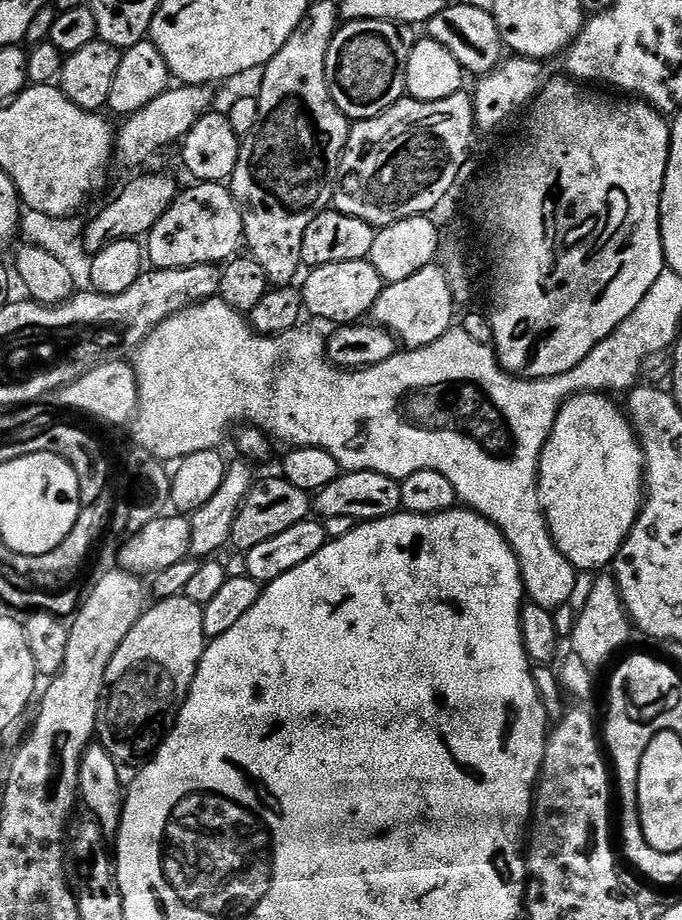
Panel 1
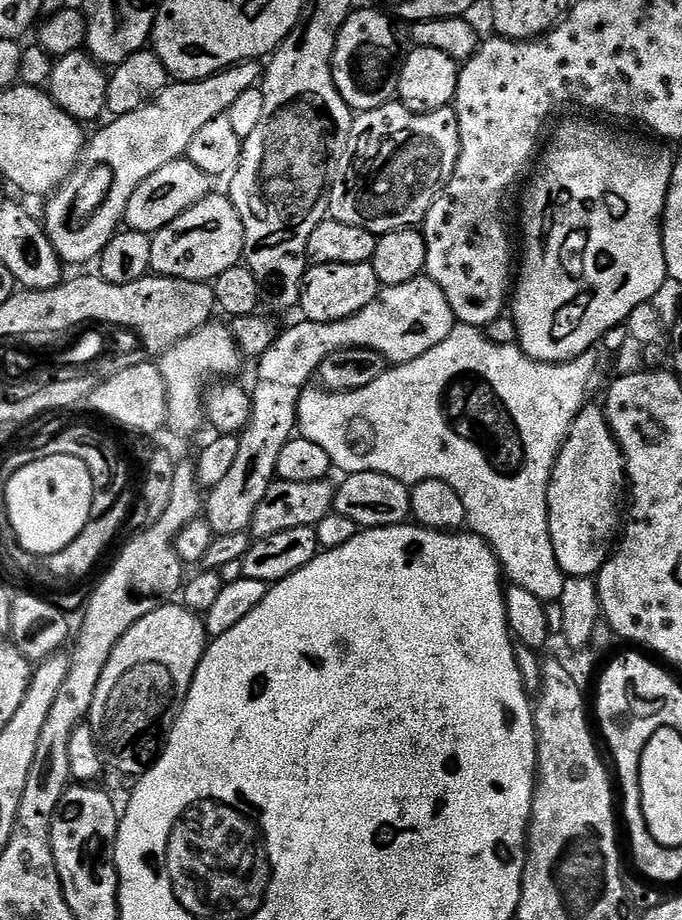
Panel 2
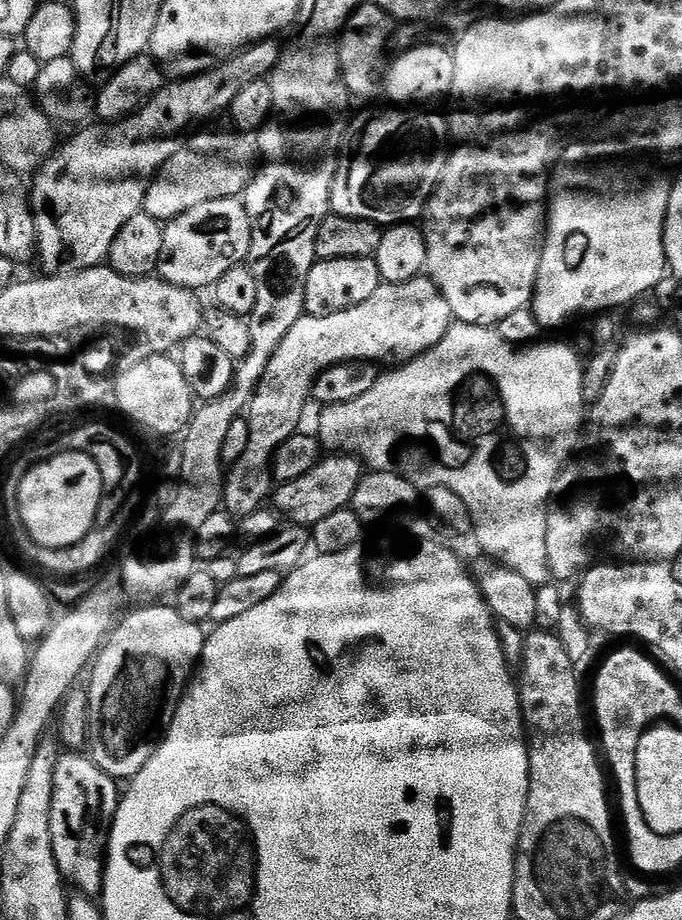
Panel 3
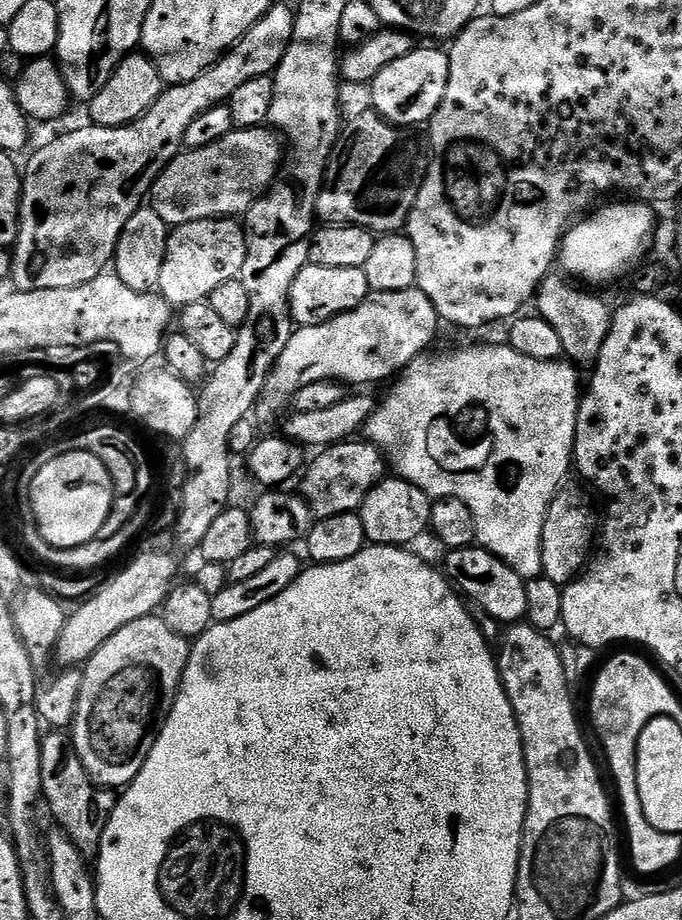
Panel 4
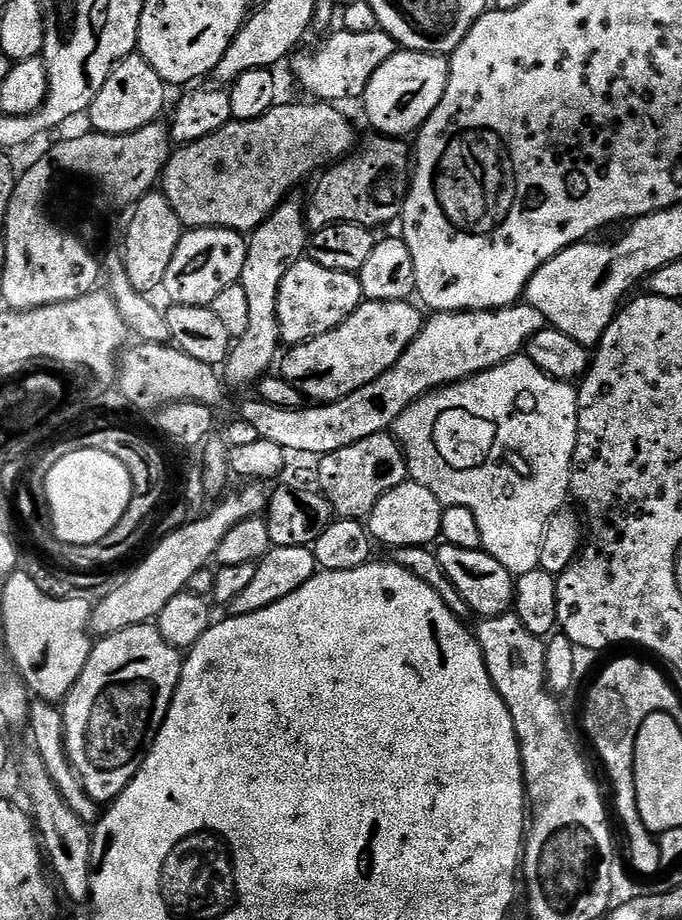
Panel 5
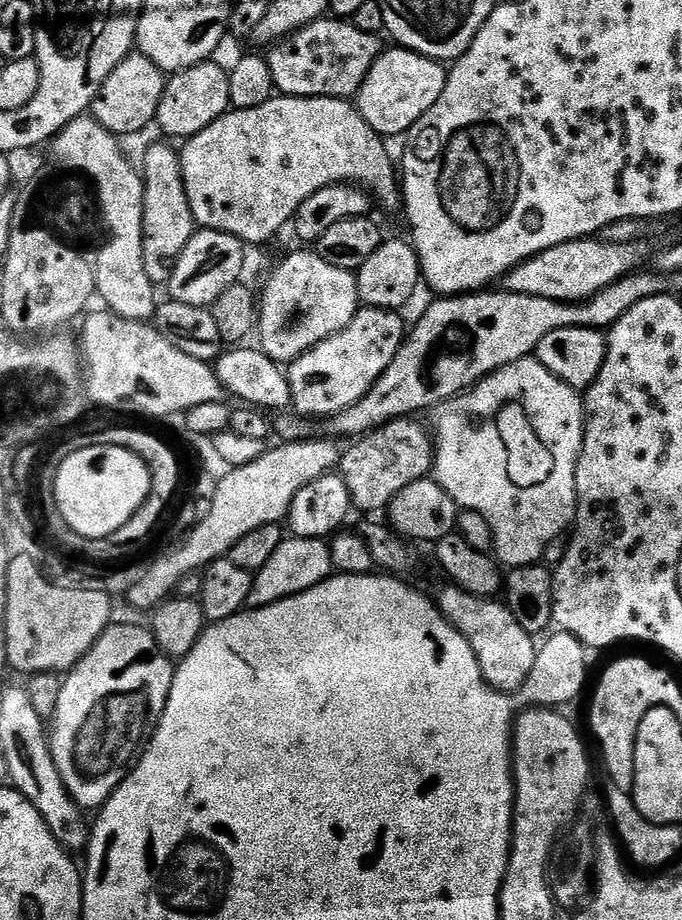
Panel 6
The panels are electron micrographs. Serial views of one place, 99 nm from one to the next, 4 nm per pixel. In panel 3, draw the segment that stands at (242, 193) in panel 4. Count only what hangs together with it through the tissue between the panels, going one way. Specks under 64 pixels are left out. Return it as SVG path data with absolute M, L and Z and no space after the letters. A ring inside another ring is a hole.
M181 150L172 155L146 190L143 215L154 220L167 222L186 214L186 210L194 210L194 206L202 206L215 200L232 200L239 197L248 185L250 168L239 164L236 160L227 160L227 155L199 156L191 150Z

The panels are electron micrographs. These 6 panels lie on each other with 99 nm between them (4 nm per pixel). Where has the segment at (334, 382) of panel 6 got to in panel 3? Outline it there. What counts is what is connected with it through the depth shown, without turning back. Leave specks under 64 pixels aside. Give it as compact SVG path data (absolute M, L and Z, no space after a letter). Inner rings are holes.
M417 278L401 284L385 284L383 282L366 298L366 302L358 302L358 306L350 306L350 310L338 310L338 314L325 316L301 316L290 332L286 334L277 349L274 350L260 384L252 395L252 401L246 409L248 422L248 445L242 454L227 469L224 478L224 492L222 495L222 508L229 516L239 518L246 514L254 514L265 507L270 493L274 488L272 478L272 455L292 436L297 435L300 424L300 415L304 412L304 403L309 403L312 383L319 378L320 373L335 364L354 364L367 362L375 366L399 366L416 359L423 352L428 352L446 334L450 326L450 313L440 292L427 278Z

